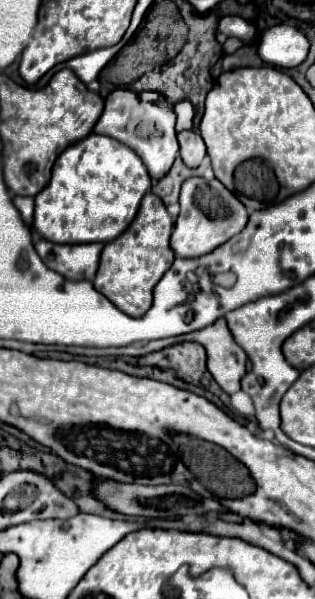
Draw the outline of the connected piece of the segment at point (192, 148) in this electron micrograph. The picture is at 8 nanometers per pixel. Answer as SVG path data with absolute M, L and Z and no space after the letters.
M179 131L177 141L179 141L179 155L183 163L187 163L187 167L191 169L199 167L205 157L205 143L199 131Z

